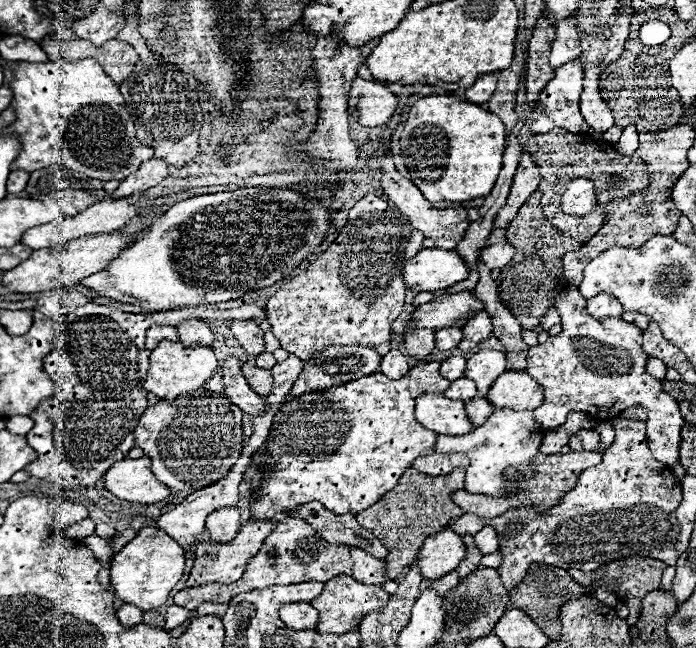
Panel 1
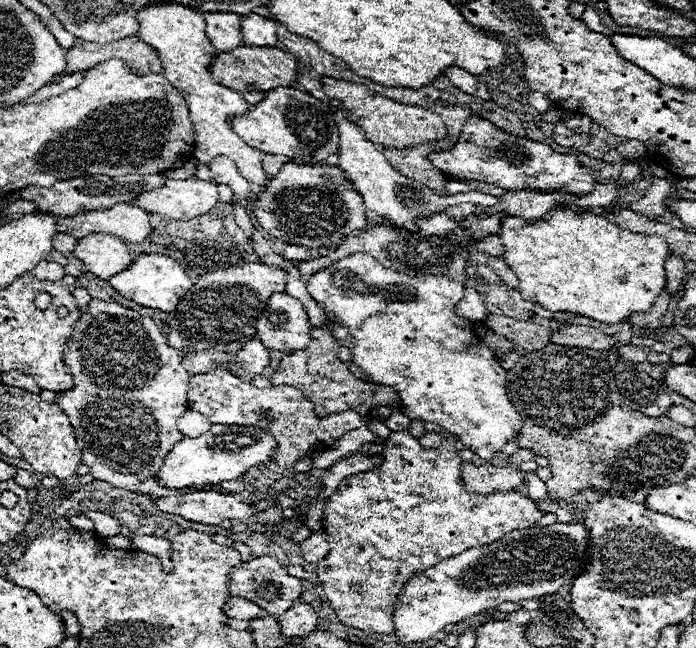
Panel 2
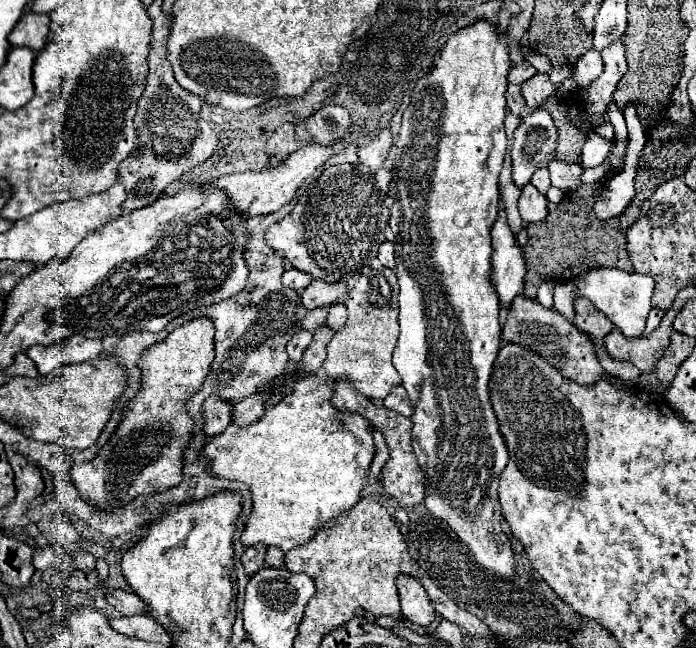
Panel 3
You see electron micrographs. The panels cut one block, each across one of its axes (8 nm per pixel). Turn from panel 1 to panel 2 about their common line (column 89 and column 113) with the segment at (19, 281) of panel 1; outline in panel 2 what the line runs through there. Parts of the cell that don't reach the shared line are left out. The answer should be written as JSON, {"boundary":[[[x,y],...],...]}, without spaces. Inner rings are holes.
{"boundary":[[[90,234],[80,240],[74,256],[86,264],[86,270],[102,280],[116,276],[134,260],[126,242],[108,234]]]}

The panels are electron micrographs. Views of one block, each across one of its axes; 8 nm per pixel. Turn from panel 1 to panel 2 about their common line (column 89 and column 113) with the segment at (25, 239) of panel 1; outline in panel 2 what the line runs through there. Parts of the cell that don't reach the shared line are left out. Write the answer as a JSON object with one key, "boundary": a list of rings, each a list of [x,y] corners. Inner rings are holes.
{"boundary":[[[124,202],[116,204],[110,210],[96,210],[88,214],[58,218],[56,230],[74,238],[84,238],[88,234],[102,232],[118,236],[124,242],[132,244],[142,244],[154,232],[154,228],[150,226],[148,212]]]}

